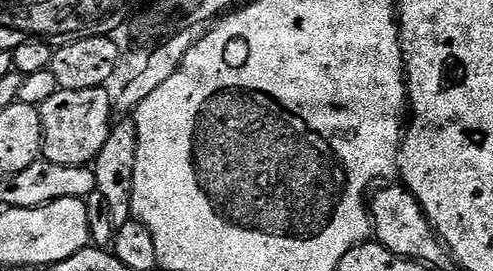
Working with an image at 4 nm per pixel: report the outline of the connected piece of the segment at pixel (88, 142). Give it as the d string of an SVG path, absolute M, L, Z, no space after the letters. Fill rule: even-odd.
M105 86L78 90L59 88L55 96L51 96L51 100L41 105L41 153L44 161L68 166L89 166L95 161L103 144L107 144L107 140L113 134L115 125L115 98L107 91Z

